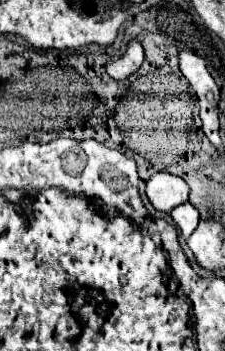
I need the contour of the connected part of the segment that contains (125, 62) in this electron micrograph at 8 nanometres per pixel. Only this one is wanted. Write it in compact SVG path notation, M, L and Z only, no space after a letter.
M131 38L125 54L107 64L107 74L115 80L123 80L123 78L131 76L141 66L143 58L145 58L145 54L143 54L143 46L141 46L139 38Z

